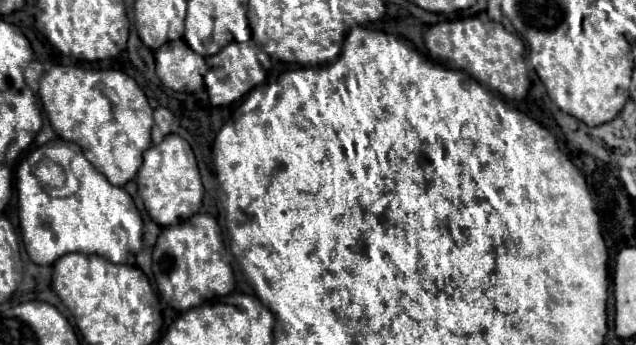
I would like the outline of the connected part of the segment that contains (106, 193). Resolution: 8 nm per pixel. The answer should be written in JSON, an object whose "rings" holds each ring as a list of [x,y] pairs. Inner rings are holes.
{"rings":[[[28,157],[16,171],[19,229],[32,262],[52,265],[58,257],[78,251],[84,255],[100,255],[112,263],[132,263],[132,255],[142,249],[143,229],[142,217],[136,213],[138,209],[132,197],[124,189],[108,183],[108,179],[92,165],[82,165],[82,189],[66,199],[50,197],[46,189],[58,189],[64,181],[64,169],[46,157],[38,167],[34,167],[34,159]]]}

